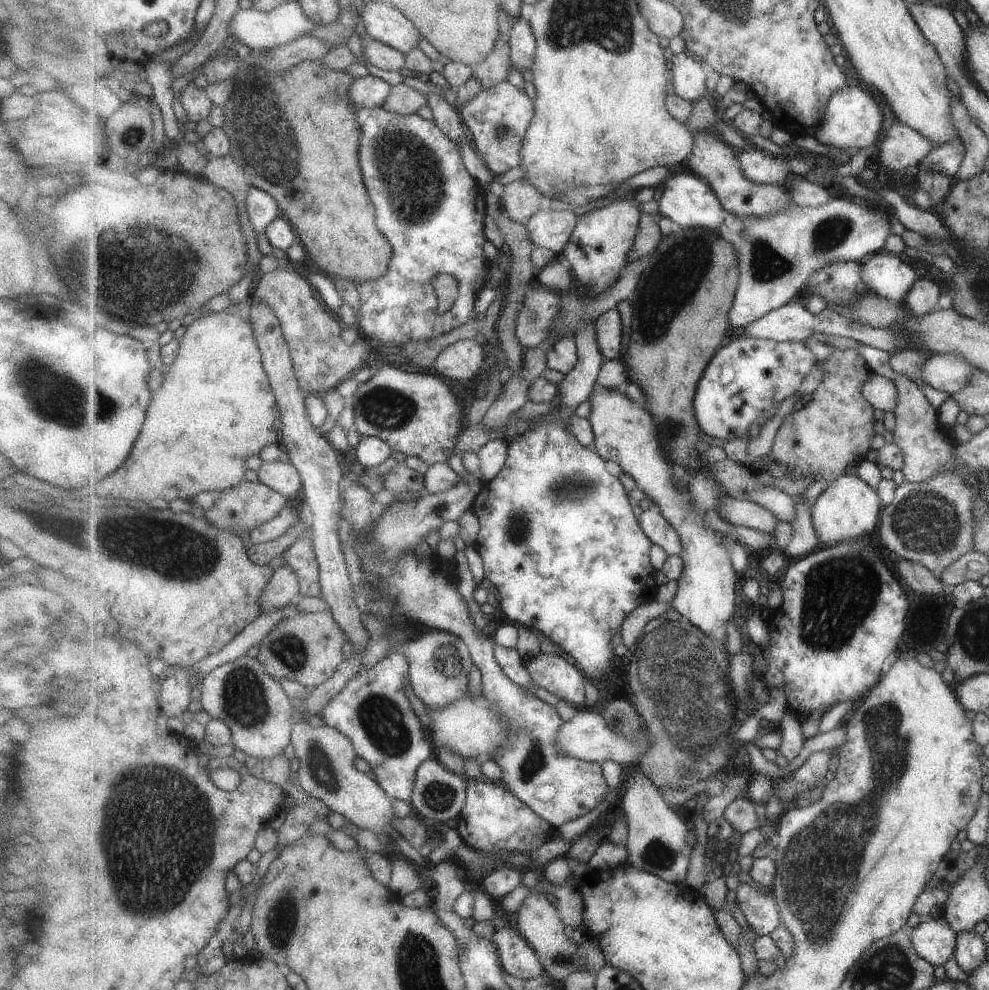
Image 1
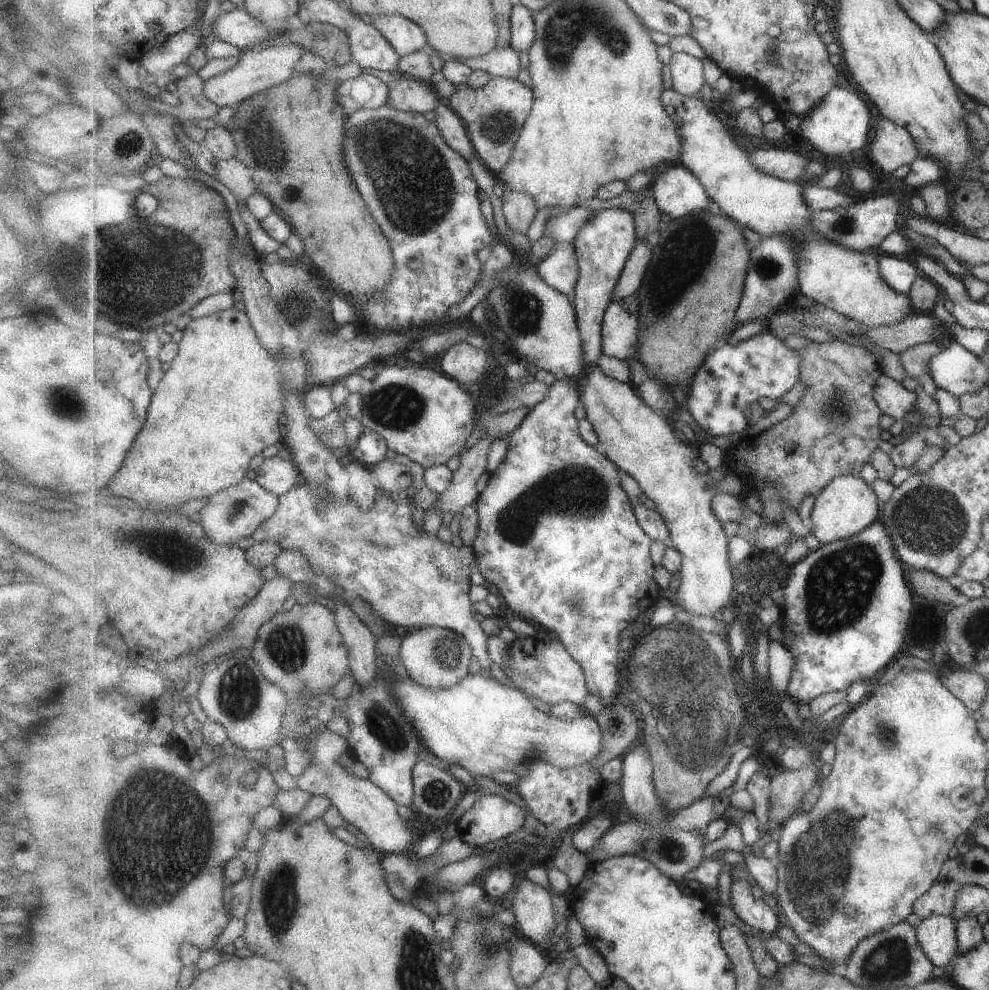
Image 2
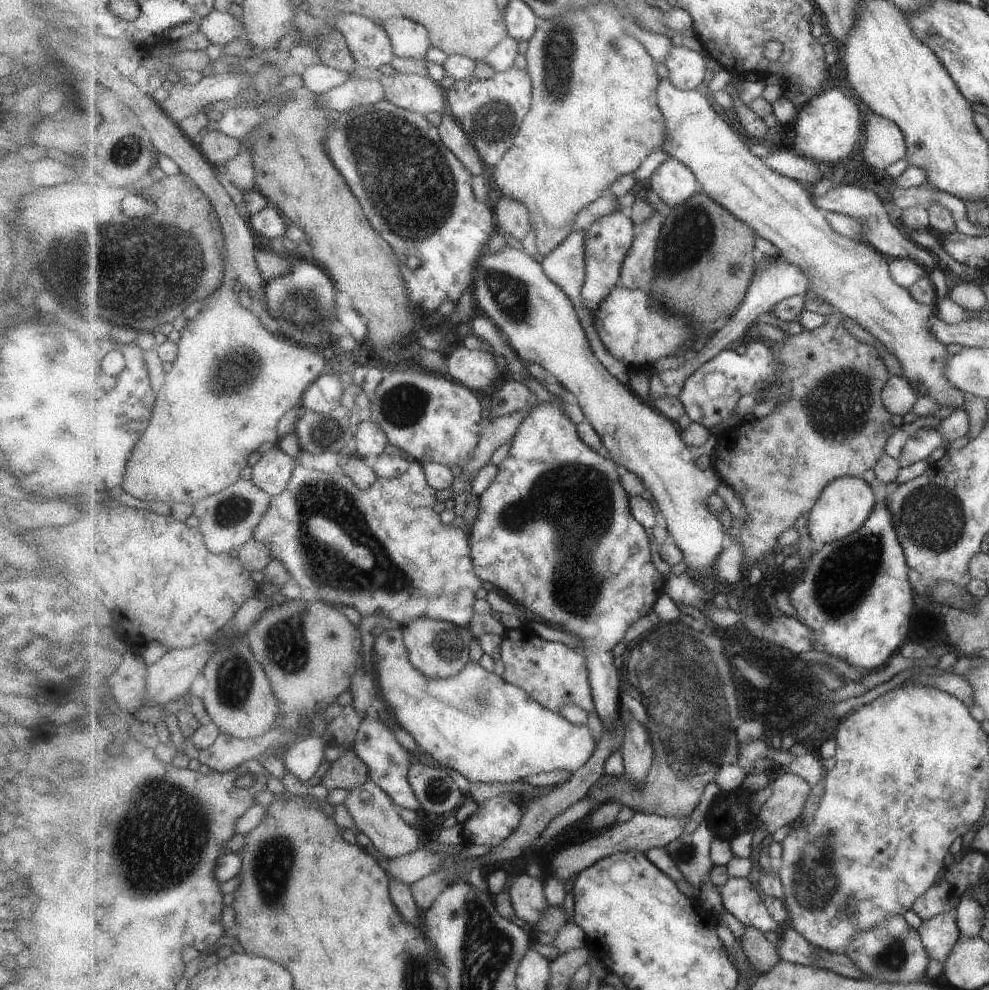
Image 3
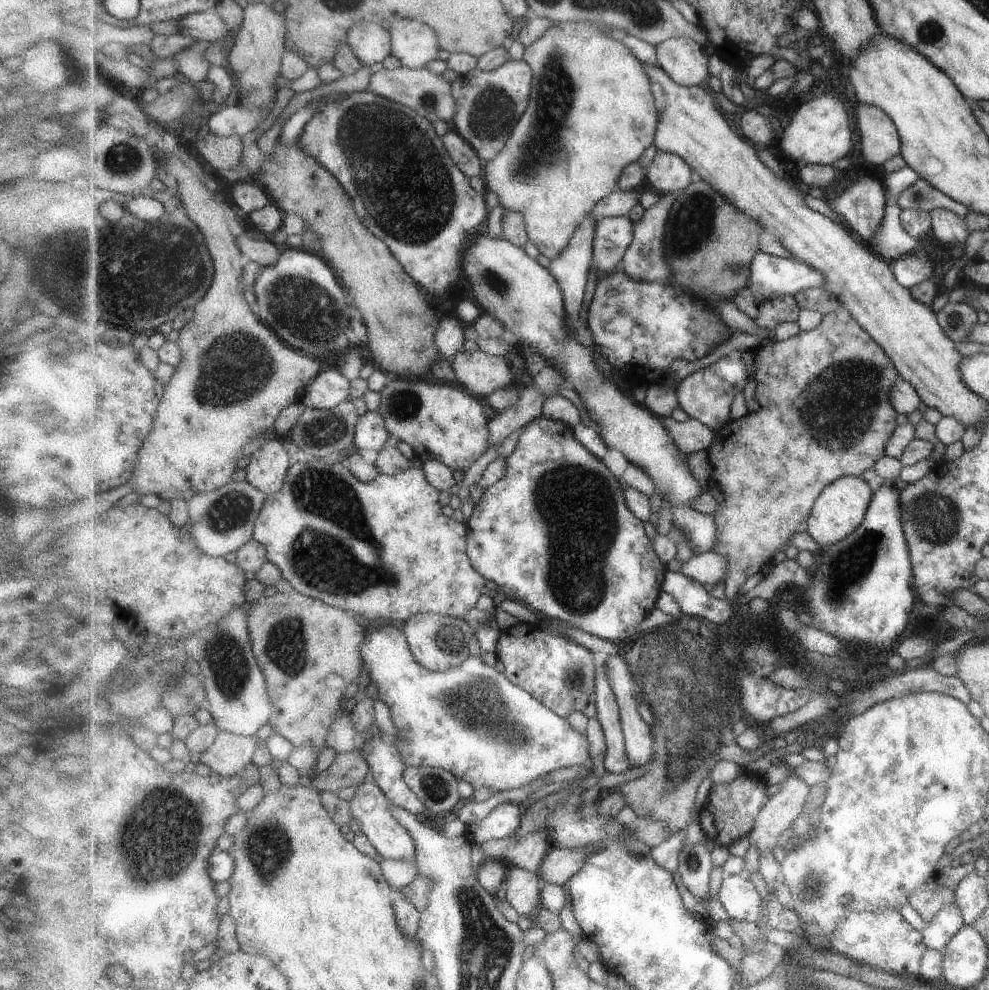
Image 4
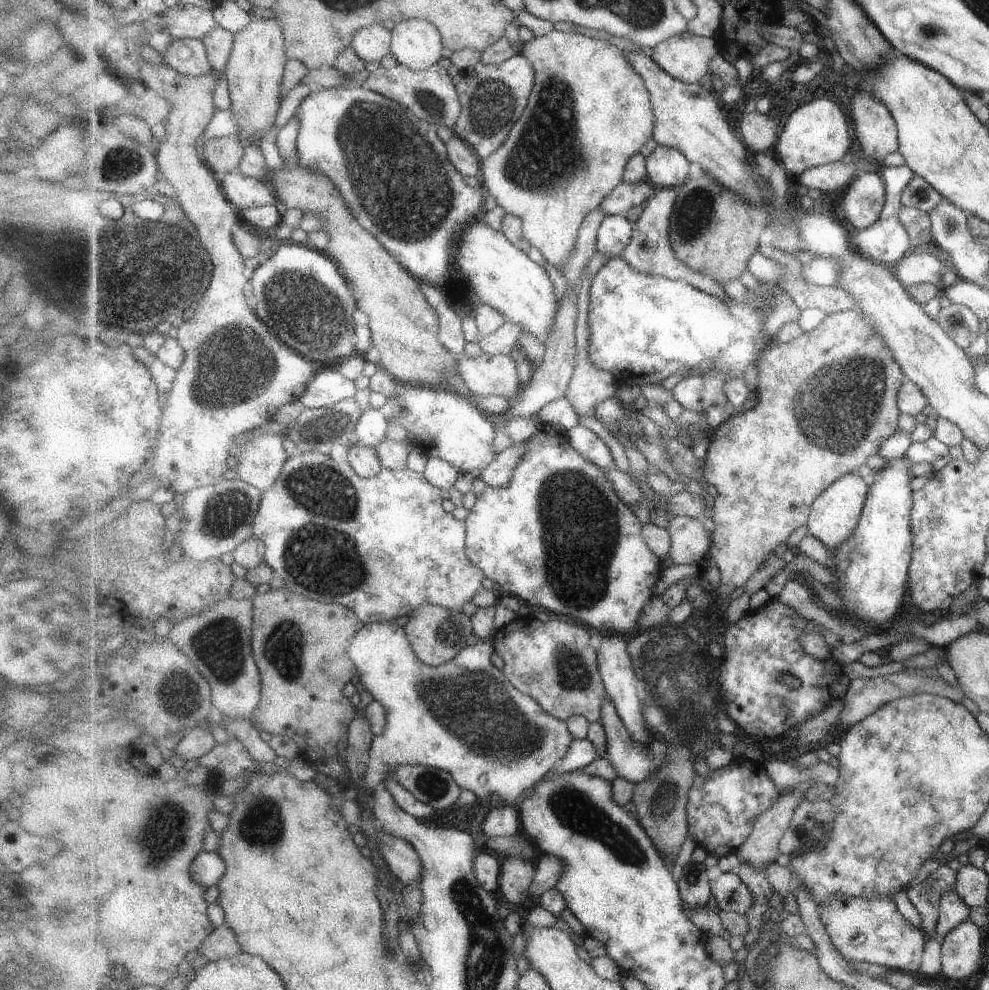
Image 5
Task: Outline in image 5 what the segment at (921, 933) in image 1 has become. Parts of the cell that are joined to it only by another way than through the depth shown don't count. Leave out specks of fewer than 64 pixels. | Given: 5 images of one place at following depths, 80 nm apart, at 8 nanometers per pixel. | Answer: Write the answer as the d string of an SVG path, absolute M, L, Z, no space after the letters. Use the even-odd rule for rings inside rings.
M957 891L946 892L940 900L940 917L936 930L927 935L927 938L941 940L951 932L956 926L970 918L972 908L957 894Z

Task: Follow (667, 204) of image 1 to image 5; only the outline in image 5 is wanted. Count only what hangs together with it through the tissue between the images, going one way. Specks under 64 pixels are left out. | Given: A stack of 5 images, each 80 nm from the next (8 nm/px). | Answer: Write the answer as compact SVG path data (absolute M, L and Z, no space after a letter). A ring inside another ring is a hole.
M658 144L648 156L646 174L657 188L677 187L687 180L691 163L679 149Z

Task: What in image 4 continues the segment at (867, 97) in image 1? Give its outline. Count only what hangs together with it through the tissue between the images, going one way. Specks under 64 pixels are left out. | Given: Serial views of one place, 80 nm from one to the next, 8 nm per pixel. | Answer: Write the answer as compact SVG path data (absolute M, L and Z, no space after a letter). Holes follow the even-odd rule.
M821 96L804 102L791 116L780 140L780 148L797 168L805 165L833 165L844 162L853 150L853 118L835 96Z

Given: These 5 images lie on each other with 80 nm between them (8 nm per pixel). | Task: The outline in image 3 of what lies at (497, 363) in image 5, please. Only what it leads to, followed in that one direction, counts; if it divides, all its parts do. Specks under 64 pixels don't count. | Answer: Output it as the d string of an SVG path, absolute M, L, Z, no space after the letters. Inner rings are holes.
M462 344L455 345L451 352L445 355L446 374L449 378L458 381L471 390L483 390L487 386L491 386L497 378L499 378L499 366L495 362L495 356L491 356L489 352L483 350L469 350Z

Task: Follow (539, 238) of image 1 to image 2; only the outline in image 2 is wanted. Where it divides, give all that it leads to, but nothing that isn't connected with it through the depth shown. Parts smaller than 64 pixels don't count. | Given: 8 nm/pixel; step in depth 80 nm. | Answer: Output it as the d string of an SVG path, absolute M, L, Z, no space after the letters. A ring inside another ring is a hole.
M581 206L559 216L553 216L545 223L543 235L553 237L559 244L569 243L596 212Z

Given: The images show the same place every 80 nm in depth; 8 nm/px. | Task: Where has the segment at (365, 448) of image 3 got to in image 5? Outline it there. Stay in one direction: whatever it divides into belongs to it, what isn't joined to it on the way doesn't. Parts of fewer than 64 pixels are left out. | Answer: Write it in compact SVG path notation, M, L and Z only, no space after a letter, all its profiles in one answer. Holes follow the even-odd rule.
M366 408L355 429L357 443L377 448L387 436L388 418L382 409Z

